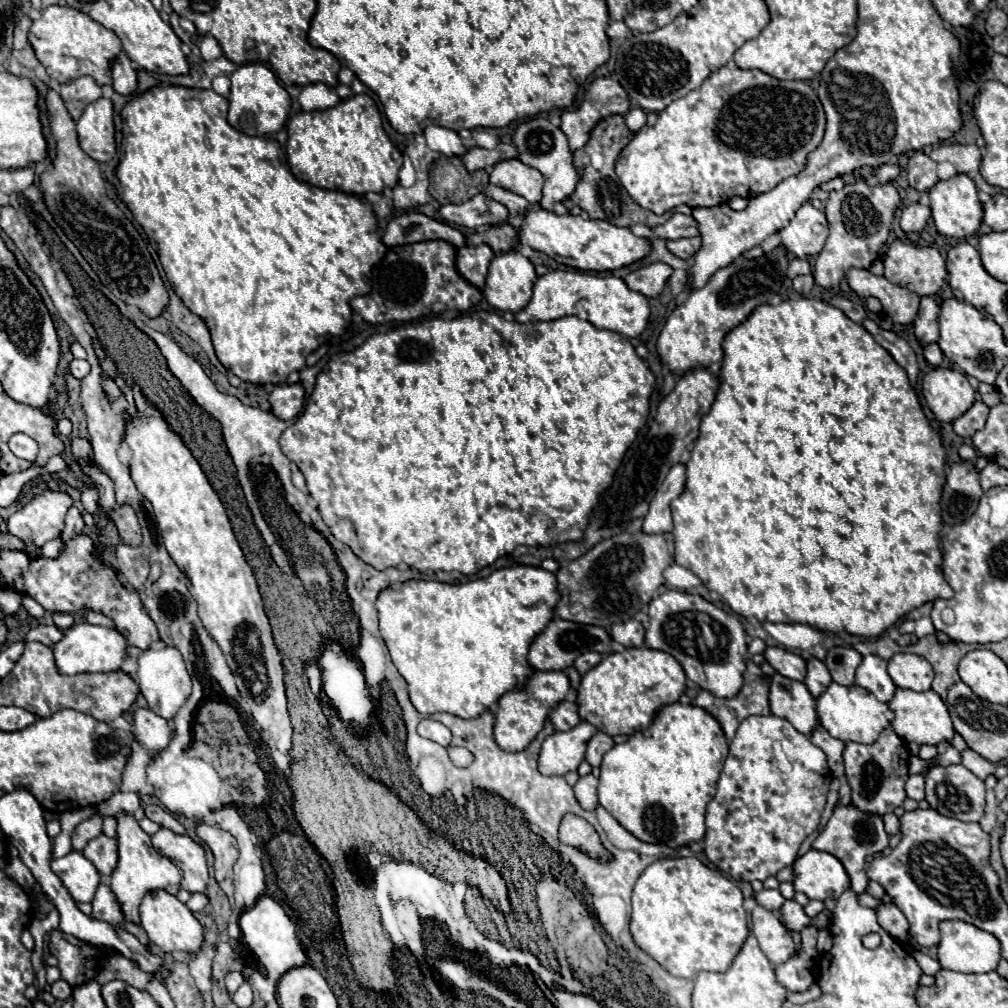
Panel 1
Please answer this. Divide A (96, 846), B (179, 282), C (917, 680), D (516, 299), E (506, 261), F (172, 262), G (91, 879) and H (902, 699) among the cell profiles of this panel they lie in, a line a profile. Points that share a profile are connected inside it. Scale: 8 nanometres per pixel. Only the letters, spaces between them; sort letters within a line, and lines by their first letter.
A
B F
C
D E
G
H

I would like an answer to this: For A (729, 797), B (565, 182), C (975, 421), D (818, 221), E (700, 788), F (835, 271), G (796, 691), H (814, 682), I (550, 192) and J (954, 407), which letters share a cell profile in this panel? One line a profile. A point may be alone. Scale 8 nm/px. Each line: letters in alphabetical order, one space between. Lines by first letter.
A
B I
C
D
E
F
G
H
J

